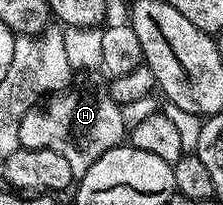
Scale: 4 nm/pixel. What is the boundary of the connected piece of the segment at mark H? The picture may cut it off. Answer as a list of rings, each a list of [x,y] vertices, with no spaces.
[[[106,87],[74,88],[47,96],[24,114],[19,147],[54,150],[65,158],[65,162],[69,162],[69,170],[73,170],[78,178],[89,170],[89,166],[93,166],[93,162],[97,162],[97,158],[101,158],[101,154],[124,143],[125,129],[122,107],[113,102]]]

